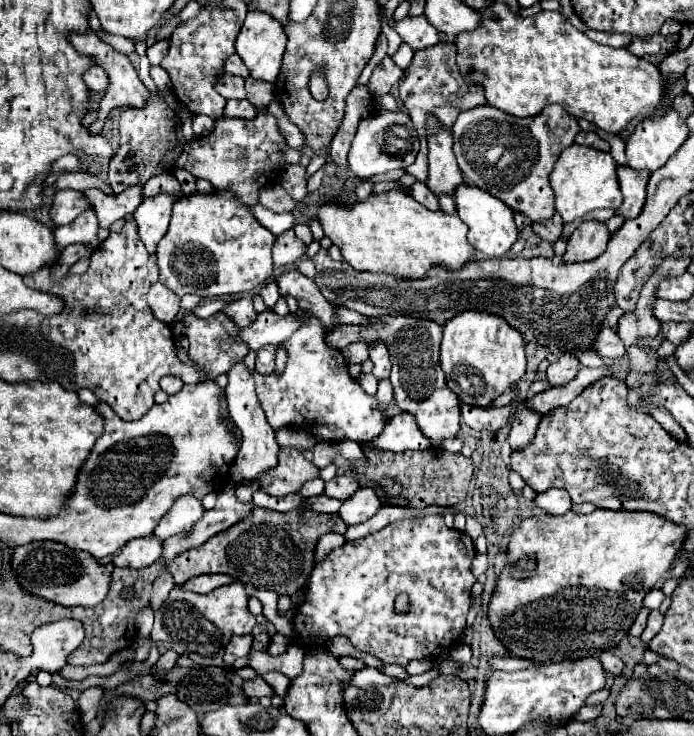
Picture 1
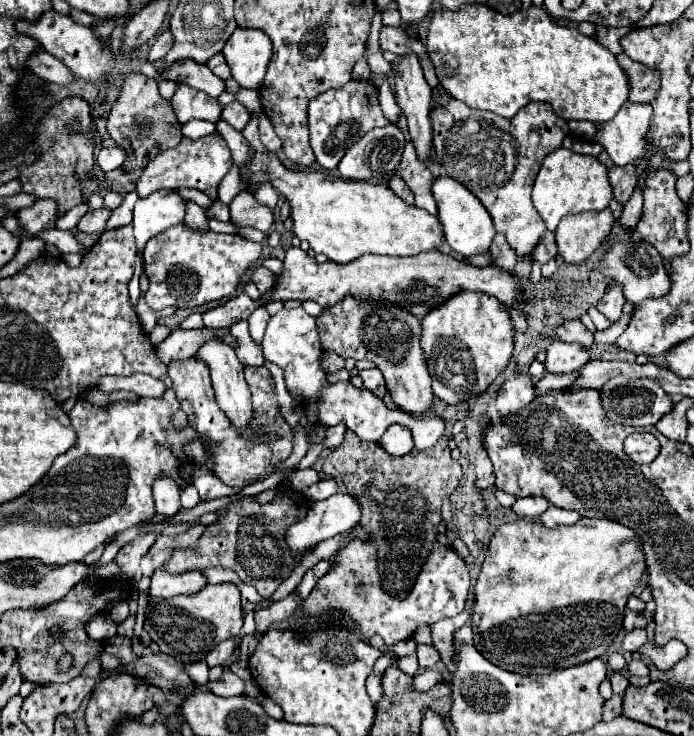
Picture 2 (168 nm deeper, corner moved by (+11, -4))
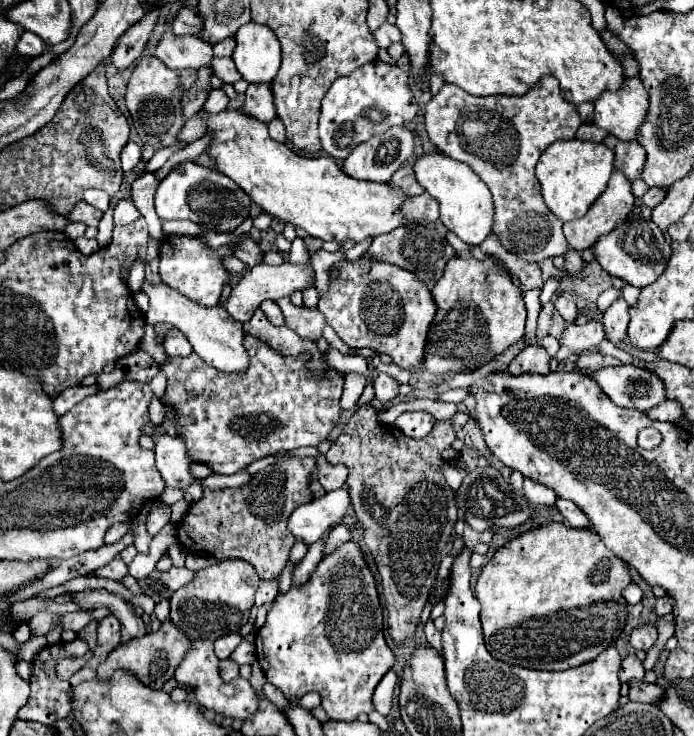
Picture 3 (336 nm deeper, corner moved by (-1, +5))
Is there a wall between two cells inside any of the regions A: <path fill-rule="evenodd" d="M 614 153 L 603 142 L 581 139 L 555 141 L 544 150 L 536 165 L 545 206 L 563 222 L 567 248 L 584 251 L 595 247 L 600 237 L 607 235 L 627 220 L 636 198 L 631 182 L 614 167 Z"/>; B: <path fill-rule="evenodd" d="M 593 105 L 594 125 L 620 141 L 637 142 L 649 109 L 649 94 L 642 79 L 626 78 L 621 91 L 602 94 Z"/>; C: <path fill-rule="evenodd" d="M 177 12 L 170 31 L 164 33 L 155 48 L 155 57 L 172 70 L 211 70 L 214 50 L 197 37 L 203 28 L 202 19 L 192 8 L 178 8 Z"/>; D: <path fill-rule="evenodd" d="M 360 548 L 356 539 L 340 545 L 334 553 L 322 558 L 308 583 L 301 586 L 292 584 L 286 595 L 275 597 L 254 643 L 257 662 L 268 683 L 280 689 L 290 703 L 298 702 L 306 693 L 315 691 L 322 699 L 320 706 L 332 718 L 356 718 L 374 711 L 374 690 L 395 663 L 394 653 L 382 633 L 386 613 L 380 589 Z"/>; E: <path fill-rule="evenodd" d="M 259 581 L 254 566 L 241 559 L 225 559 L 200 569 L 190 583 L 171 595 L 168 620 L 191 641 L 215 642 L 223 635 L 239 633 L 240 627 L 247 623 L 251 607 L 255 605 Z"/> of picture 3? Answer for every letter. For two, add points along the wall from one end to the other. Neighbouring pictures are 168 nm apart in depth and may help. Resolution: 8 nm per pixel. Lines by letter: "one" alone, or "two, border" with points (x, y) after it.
A: two, border (614, 169), (608, 179), (606, 189), (587, 209), (586, 213), (581, 217), (563, 222)
B: one
C: two, border (170, 32), (176, 35), (196, 35)
D: one
E: one

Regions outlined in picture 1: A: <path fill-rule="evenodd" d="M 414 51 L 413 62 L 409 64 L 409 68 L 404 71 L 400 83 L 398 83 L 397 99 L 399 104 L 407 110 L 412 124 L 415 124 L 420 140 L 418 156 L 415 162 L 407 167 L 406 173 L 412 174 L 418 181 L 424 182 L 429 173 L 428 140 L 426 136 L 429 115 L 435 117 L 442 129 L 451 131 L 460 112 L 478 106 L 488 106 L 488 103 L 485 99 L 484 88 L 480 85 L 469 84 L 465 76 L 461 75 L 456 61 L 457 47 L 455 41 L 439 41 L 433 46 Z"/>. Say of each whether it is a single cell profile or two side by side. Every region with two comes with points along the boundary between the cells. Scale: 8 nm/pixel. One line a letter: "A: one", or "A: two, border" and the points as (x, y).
A: one

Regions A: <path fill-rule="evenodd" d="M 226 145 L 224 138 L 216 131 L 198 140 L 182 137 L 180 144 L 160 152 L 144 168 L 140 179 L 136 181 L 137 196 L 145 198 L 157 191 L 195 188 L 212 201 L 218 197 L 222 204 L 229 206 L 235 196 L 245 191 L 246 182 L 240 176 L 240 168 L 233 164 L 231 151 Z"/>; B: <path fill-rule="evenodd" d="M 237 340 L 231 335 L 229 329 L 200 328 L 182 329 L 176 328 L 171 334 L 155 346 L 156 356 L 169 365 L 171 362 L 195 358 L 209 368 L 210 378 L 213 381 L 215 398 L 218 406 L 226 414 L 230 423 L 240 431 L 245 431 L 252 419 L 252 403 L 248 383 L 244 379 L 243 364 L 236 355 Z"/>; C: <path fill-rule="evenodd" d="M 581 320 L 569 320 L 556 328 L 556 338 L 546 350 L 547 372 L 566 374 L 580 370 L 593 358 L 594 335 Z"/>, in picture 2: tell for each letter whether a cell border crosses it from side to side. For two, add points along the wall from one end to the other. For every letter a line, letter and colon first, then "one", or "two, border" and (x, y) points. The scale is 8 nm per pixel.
A: two, border (233, 164), (220, 180), (216, 190), (217, 196)
B: two, border (234, 348), (219, 337), (213, 336), (195, 352), (194, 356)
C: two, border (556, 338), (579, 343), (591, 350)

